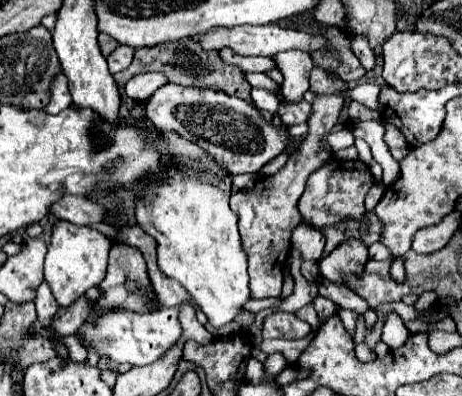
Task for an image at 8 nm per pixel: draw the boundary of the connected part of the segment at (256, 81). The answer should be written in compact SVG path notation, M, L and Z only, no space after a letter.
M245 73L245 79L249 81L249 85L251 87L263 87L263 89L267 89L269 93L273 93L279 85L275 83L275 81L271 81L265 73Z

